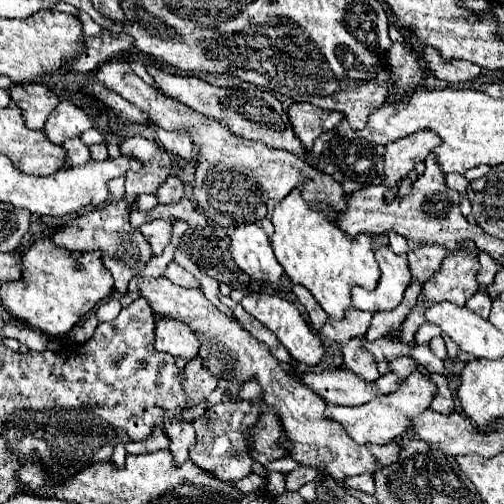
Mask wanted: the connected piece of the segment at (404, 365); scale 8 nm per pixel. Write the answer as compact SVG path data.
M400 357L400 359L392 361L392 363L390 363L390 369L388 369L388 371L390 371L390 373L398 373L398 377L402 377L402 379L404 379L406 375L410 375L410 373L414 371L414 367L416 367L418 371L422 371L424 375L428 375L428 373L426 373L424 369L420 369L420 367L418 367L414 361L410 361L410 357Z

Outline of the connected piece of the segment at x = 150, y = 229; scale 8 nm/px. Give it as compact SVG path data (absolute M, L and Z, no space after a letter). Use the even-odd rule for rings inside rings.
M150 221L146 225L140 227L142 235L146 237L146 241L152 245L154 255L162 255L164 247L170 243L172 237L172 225L168 221Z

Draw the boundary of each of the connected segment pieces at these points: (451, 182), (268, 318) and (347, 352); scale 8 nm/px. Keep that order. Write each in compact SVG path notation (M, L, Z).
M450 173L450 175L446 175L446 183L448 183L450 189L454 189L454 191L458 191L458 193L466 193L466 189L468 189L468 185L470 185L470 181L468 181L464 175L460 175L460 173Z
M256 293L256 295L248 295L240 301L240 305L244 307L246 313L250 313L252 317L256 317L260 323L264 323L278 339L280 343L288 349L288 353L292 355L292 359L306 363L306 365L316 365L322 355L324 355L324 347L322 341L312 333L312 329L308 327L308 323L304 321L302 313L298 311L298 307L278 295L268 295L268 293Z
M352 337L342 347L344 365L350 371L354 371L358 377L362 377L364 381L376 381L380 377L380 373L376 369L376 359L368 349L364 349L362 343L364 343L364 337Z

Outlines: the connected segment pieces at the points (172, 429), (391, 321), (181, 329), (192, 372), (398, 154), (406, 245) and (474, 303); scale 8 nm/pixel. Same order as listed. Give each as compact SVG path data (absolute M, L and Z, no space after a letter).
M174 423L174 425L166 425L166 435L170 437L172 445L170 451L174 453L174 459L178 463L188 459L188 451L194 445L194 427L192 423Z
M412 283L406 293L404 293L404 299L402 303L392 309L392 311L376 311L372 315L372 323L370 323L370 329L366 333L366 339L368 341L376 341L380 337L390 337L394 339L394 335L398 333L400 325L406 321L410 309L416 305L416 299L418 299L418 291L422 291L422 285L418 283Z
M160 319L156 323L156 351L170 353L172 357L192 359L198 353L200 341L194 337L194 331L176 319Z
M196 355L194 361L190 361L184 367L184 389L188 393L188 401L202 401L206 399L218 385L218 377L210 373L208 367L202 365L202 357Z
M424 129L386 145L384 185L388 185L390 191L396 193L396 183L406 177L416 167L416 163L422 163L438 143L440 137L434 131Z
M388 231L388 239L390 239L390 249L396 255L404 255L404 253L408 253L410 247L414 247L414 243L410 239L406 239L406 237L402 237L402 235L394 233L394 231Z
M476 293L474 297L470 297L466 301L466 307L472 309L474 313L478 313L480 317L488 319L488 313L490 313L490 299L486 297L486 293Z

